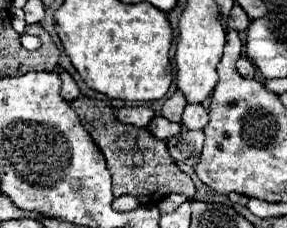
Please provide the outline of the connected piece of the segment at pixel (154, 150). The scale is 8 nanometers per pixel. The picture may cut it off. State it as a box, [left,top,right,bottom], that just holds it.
[71,95,195,207]

